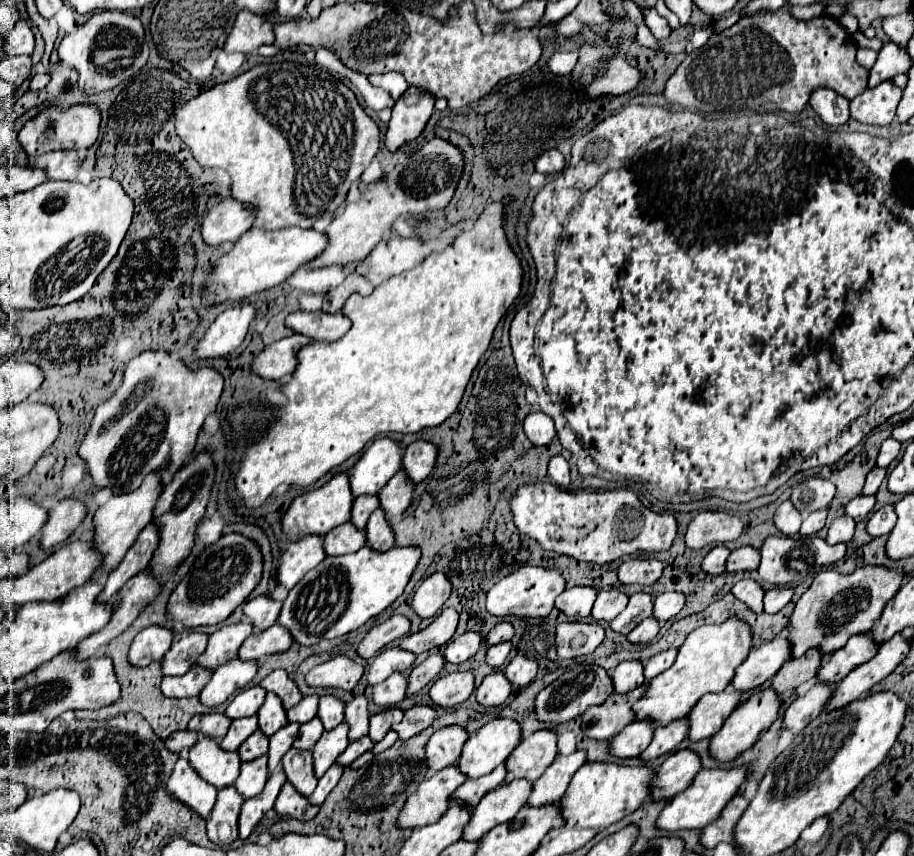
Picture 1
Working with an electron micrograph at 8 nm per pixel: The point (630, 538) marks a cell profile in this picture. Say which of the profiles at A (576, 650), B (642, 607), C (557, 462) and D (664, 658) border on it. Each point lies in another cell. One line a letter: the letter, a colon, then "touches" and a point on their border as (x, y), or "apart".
A: apart
B: apart
C: touches (557, 485)
D: apart

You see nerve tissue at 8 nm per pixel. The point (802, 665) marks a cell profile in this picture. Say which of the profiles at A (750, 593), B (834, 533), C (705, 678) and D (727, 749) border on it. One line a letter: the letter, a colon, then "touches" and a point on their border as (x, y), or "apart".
A: apart
B: apart
C: apart
D: touches (776, 691)

